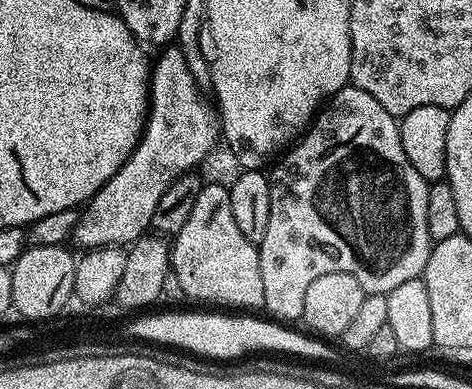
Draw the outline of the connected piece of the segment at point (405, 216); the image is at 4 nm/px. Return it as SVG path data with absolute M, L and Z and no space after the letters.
M350 84L342 86L336 94L316 113L309 129L278 159L275 167L272 165L269 170L269 224L265 224L263 238L257 243L259 248L259 263L261 264L261 288L263 289L262 309L272 319L282 320L287 324L295 324L303 317L303 304L305 302L305 288L317 280L317 276L325 276L329 272L345 272L361 284L364 295L386 294L397 284L405 284L405 280L413 280L420 277L425 264L431 255L433 245L429 236L429 224L427 213L429 212L429 183L423 179L421 172L409 164L405 157L405 148L401 148L401 136L399 135L399 123L369 92Z

